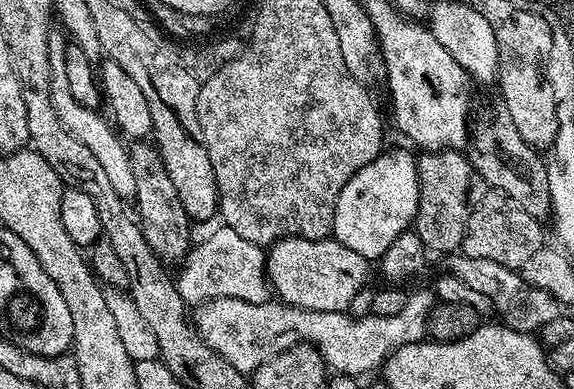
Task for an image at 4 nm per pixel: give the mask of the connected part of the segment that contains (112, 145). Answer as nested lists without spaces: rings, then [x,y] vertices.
[[[60,30],[49,32],[48,46],[50,70],[52,71],[52,97],[54,98],[54,108],[58,110],[58,118],[62,122],[62,126],[66,126],[66,130],[70,130],[70,134],[74,134],[74,138],[78,138],[78,142],[82,142],[82,146],[87,146],[90,149],[90,154],[94,154],[94,158],[98,158],[102,170],[106,170],[110,183],[114,186],[114,190],[118,190],[122,199],[125,202],[131,201],[136,194],[136,183],[134,182],[134,170],[130,166],[130,158],[128,157],[129,149],[126,147],[125,141],[117,135],[113,125],[107,119],[104,121],[99,116],[101,113],[97,109],[82,106],[74,98],[74,94],[70,94],[70,85],[66,80],[66,58],[64,57],[65,33]]]

